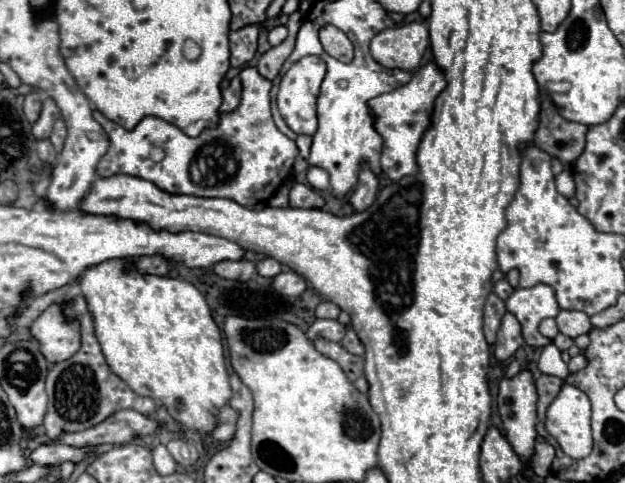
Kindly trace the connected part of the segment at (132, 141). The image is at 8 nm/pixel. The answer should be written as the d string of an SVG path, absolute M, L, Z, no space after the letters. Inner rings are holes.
M253 66L239 72L241 78L241 102L231 112L219 114L219 124L205 128L197 138L187 136L175 124L161 118L147 116L131 132L105 118L99 110L93 118L103 126L109 136L109 150L97 166L101 178L113 174L129 174L153 182L167 194L229 198L237 204L251 208L255 204L267 204L279 186L289 178L295 156L299 154L293 140L281 134L271 118L269 90L271 82L263 78ZM161 146L165 156L161 162L151 160L151 150Z

